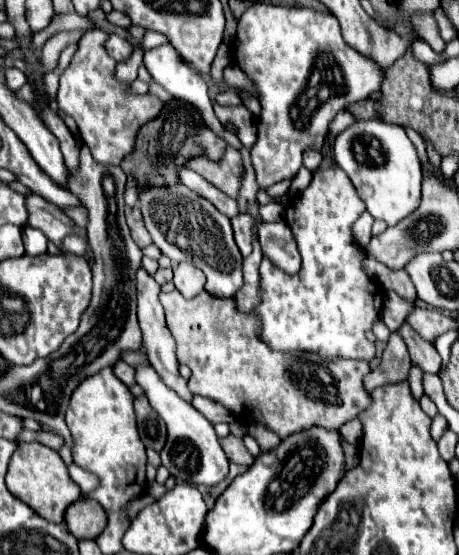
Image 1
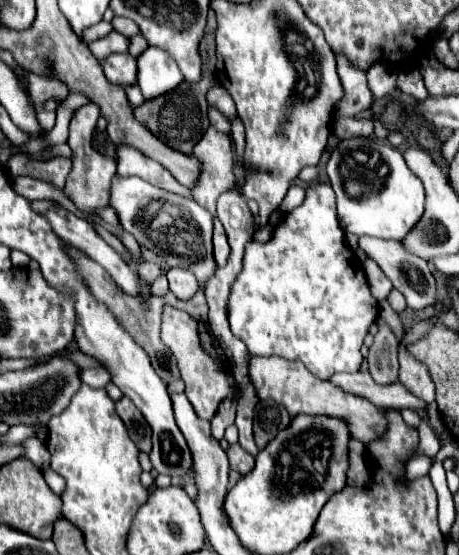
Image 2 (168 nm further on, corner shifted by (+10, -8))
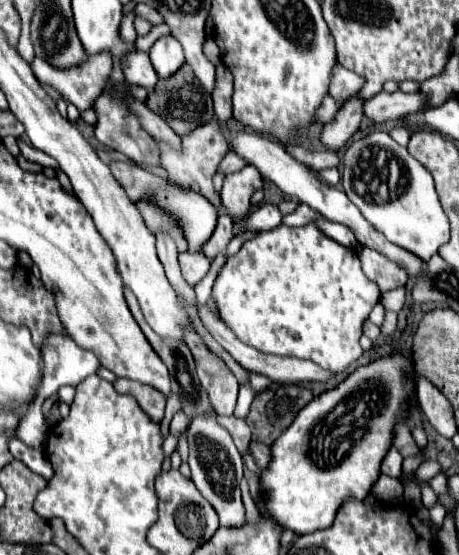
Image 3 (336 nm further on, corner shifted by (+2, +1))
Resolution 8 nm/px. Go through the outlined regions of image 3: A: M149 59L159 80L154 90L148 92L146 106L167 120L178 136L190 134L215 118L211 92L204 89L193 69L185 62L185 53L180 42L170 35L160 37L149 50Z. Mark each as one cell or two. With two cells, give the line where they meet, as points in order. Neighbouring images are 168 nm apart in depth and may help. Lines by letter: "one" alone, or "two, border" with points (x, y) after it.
A: two, border (185, 62), (170, 76), (159, 79)

